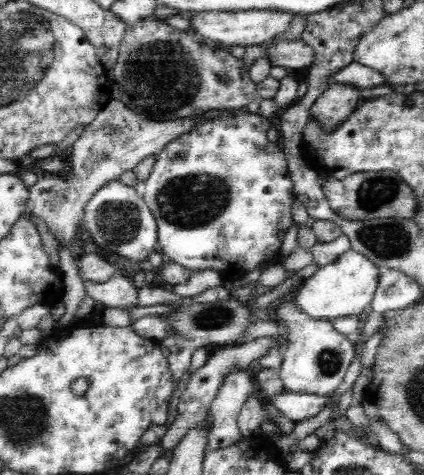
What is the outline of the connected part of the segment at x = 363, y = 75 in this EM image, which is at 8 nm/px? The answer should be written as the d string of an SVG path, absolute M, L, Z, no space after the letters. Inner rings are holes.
M353 60L349 65L341 67L339 71L331 73L327 77L327 84L332 86L333 84L351 84L353 88L369 89L371 87L377 87L379 85L385 86L383 82L383 76L375 70L369 69Z

